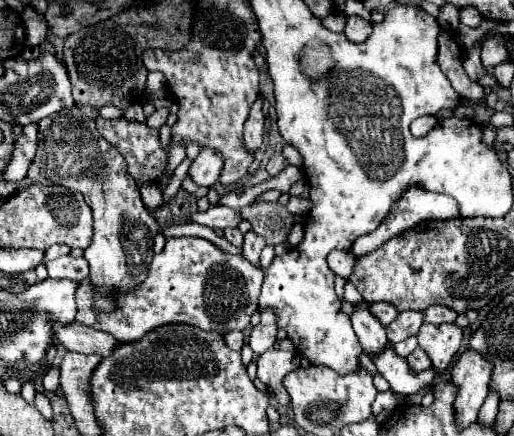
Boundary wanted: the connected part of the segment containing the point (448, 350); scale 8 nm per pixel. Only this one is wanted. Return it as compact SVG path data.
M423 323L417 333L417 339L419 339L419 347L431 359L433 369L437 373L443 373L451 363L453 355L459 351L463 331L455 323L443 323L443 325Z

